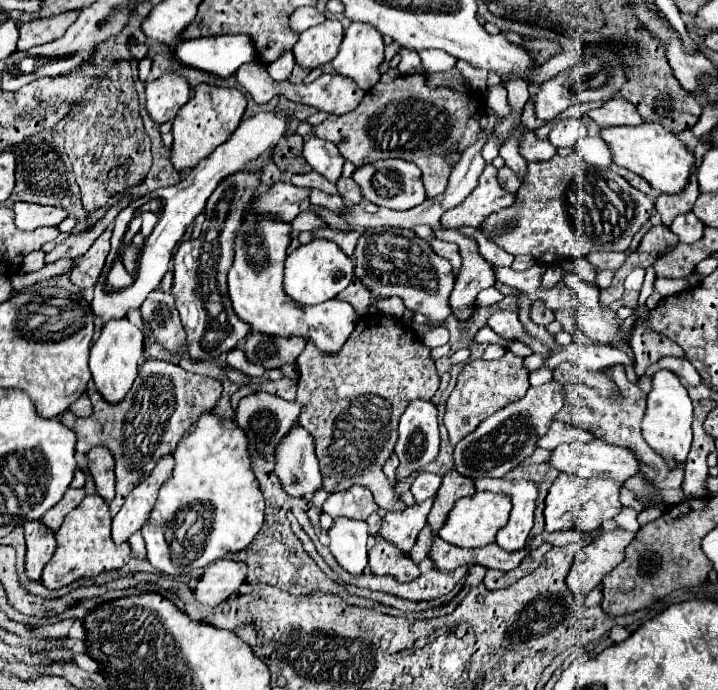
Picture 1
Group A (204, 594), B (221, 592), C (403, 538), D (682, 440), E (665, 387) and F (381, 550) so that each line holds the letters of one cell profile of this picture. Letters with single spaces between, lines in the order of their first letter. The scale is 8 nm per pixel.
A B
C
D E
F

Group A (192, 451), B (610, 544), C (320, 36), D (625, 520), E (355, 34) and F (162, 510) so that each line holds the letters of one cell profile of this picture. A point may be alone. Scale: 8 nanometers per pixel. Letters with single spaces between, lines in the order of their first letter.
A F
B
C
D
E

